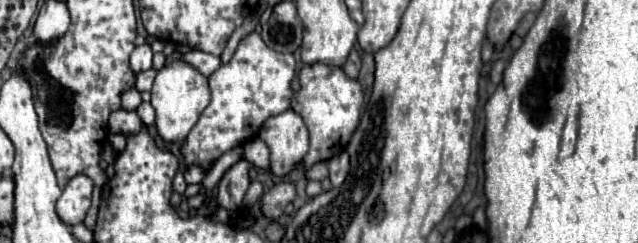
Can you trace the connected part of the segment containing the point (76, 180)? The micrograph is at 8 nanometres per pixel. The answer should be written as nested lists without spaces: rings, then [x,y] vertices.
[[[76,175],[70,179],[60,199],[56,201],[56,213],[66,225],[78,225],[84,221],[86,211],[90,209],[94,183],[86,175]]]

